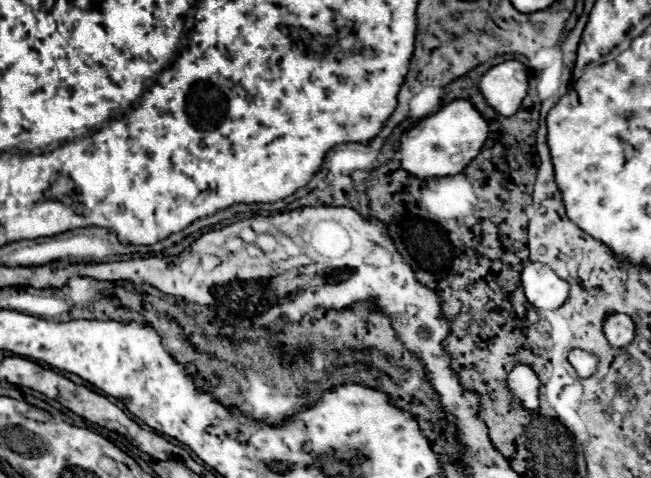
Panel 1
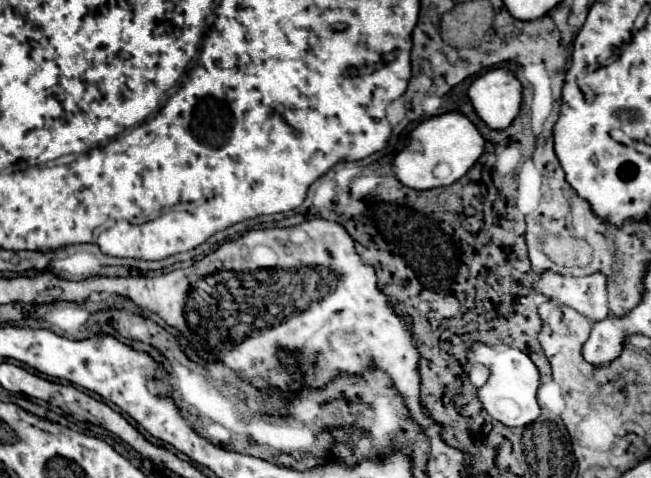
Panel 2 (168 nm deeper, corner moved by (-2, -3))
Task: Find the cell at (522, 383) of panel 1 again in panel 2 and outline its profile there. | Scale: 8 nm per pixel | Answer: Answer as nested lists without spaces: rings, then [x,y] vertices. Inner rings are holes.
[[[472,342],[466,352],[466,360],[478,360],[478,362],[490,362],[490,368],[484,364],[472,364],[468,370],[468,378],[474,386],[482,386],[476,390],[482,408],[498,422],[506,426],[528,426],[540,416],[540,406],[536,402],[536,390],[540,384],[540,374],[534,366],[534,362],[520,352],[518,348],[492,348],[484,342]],[[490,376],[490,382],[488,382]]]

